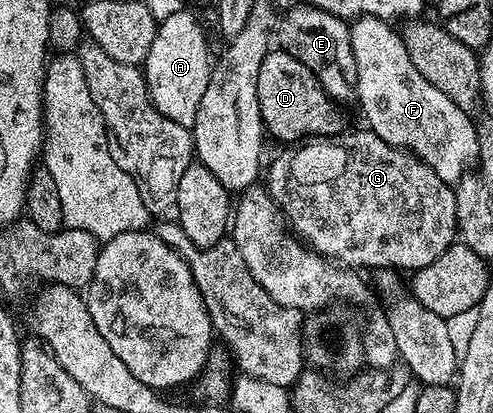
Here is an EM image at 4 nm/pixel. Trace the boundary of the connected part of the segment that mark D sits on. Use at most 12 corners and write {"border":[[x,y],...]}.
{"border":[[276,52],[258,76],[265,131],[284,144],[338,134],[314,72]]}

